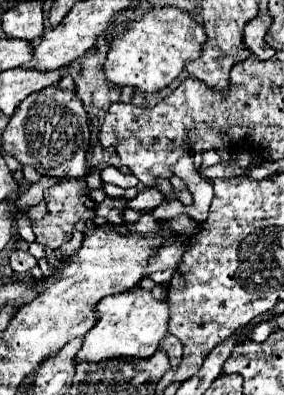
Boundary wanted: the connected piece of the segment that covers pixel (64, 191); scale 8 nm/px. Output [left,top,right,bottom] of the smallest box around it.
[32,179,95,249]

